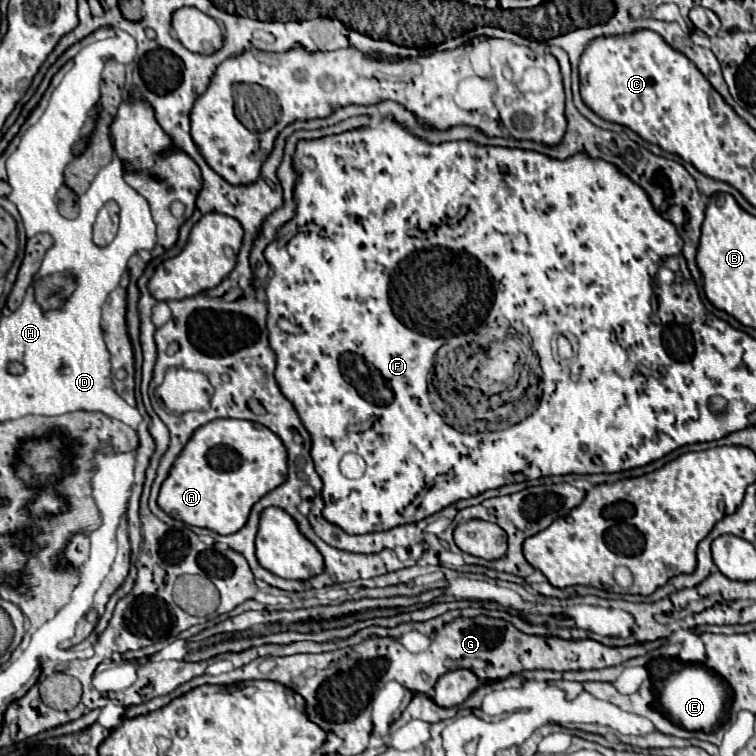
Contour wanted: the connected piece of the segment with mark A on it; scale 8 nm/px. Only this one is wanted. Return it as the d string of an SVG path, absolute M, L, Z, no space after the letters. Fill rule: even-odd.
M219 418L201 426L187 442L157 502L163 512L189 526L233 534L245 526L251 508L285 480L287 450L277 434L249 420Z

